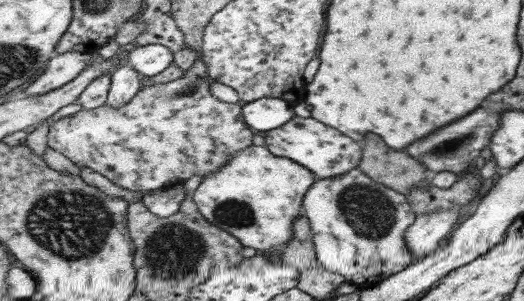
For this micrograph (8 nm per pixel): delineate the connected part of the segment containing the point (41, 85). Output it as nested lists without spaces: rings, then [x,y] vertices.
[[[71,51],[58,54],[49,60],[42,74],[35,78],[29,87],[24,88],[25,95],[43,95],[59,89],[81,75],[87,65],[93,63],[93,52]]]

